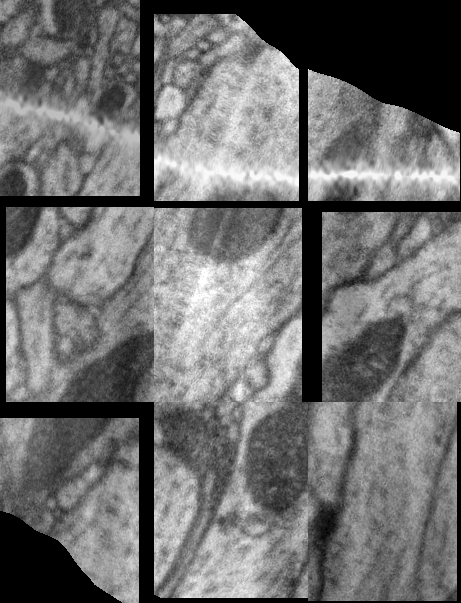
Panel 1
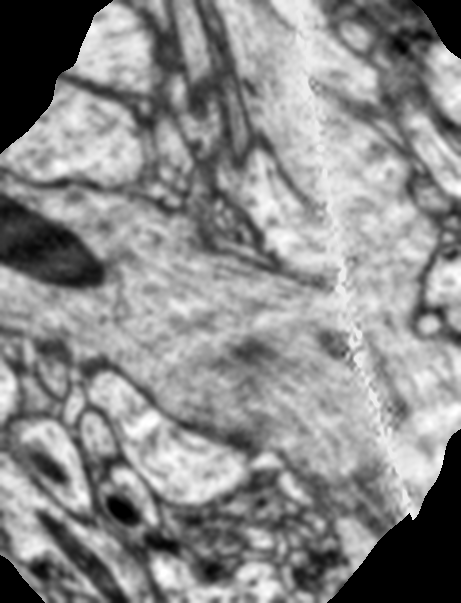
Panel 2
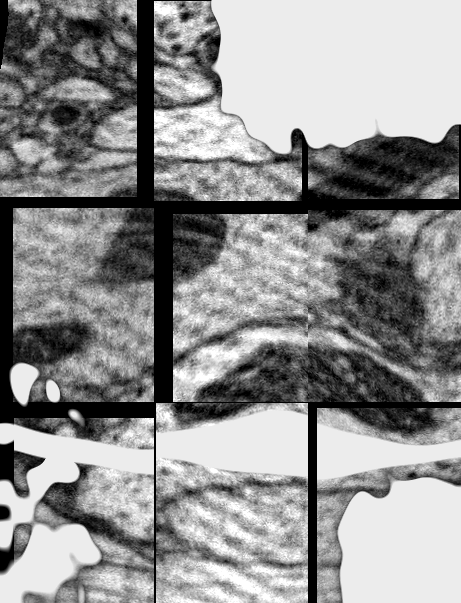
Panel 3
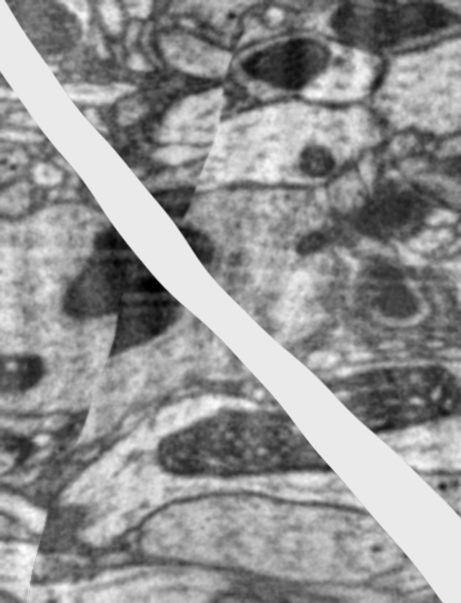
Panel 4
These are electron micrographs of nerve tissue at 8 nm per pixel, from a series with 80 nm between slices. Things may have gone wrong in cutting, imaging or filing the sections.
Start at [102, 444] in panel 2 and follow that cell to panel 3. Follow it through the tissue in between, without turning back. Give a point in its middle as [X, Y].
[182, 87]

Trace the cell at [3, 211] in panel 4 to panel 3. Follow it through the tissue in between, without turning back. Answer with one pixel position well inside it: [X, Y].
[0, 163]

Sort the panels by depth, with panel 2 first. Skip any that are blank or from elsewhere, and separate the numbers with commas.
2, 1, 3, 4

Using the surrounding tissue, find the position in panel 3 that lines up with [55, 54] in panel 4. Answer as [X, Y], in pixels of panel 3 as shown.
[11, 58]

